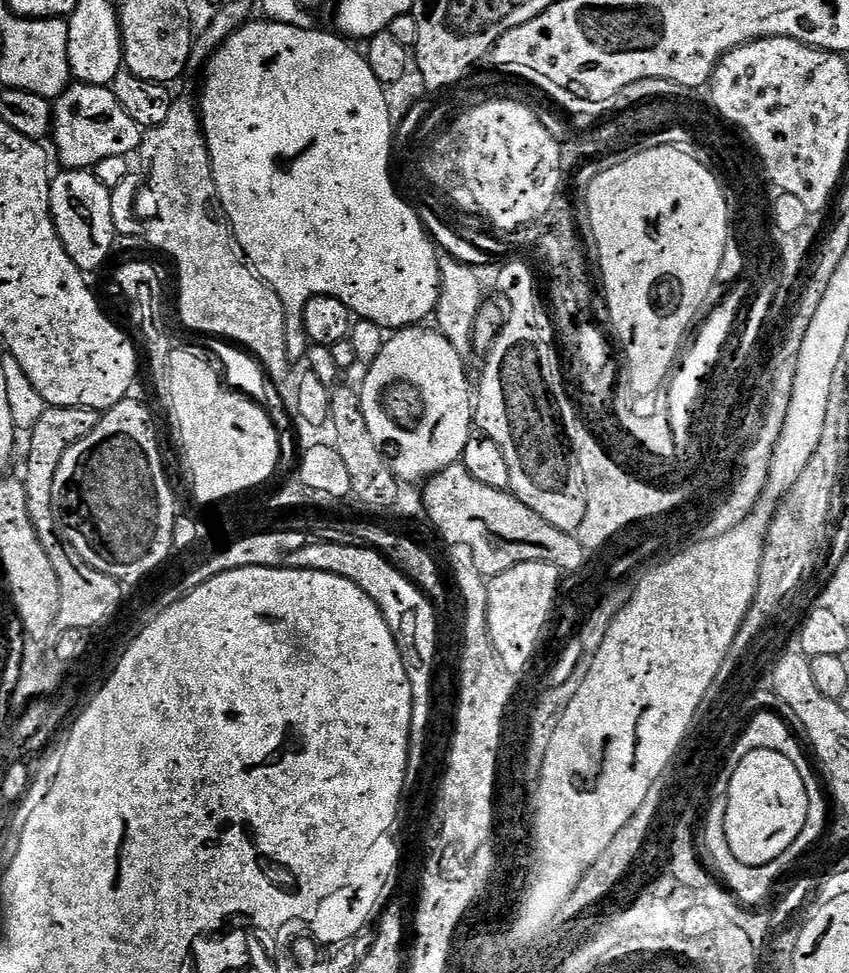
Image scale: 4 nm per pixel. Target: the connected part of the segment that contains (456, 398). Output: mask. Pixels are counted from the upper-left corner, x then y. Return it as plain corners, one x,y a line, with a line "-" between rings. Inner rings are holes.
428,327
402,328
389,335
382,354
367,365
364,385
358,388
366,426
401,482
427,481
457,463
463,457
466,442
474,435
474,388
468,383
465,362
439,330

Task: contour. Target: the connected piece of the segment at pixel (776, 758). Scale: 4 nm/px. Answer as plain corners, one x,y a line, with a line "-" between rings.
754,750
746,754
742,762
738,762
730,778
730,790
726,802
726,838
738,862
755,868
774,862
774,858
782,855
792,845
794,838
802,834
807,813
806,786
802,786
802,777
798,775
798,770
794,770
794,762
790,762
790,758
774,750

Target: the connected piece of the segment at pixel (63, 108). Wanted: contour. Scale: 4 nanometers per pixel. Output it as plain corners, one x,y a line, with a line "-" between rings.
79,82
65,88
55,101
50,136
56,139
61,165
68,170
92,170
103,159
131,157
142,143
142,129
122,110
111,87

